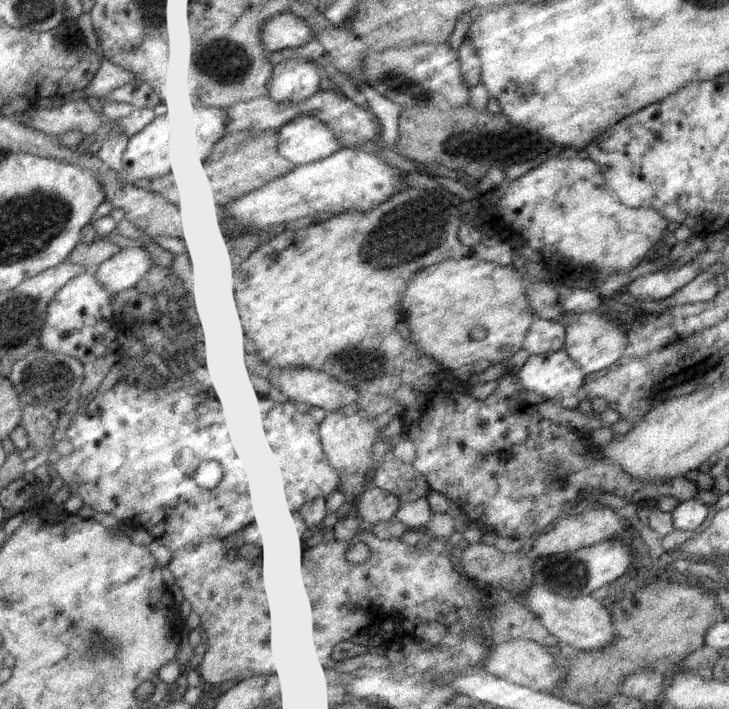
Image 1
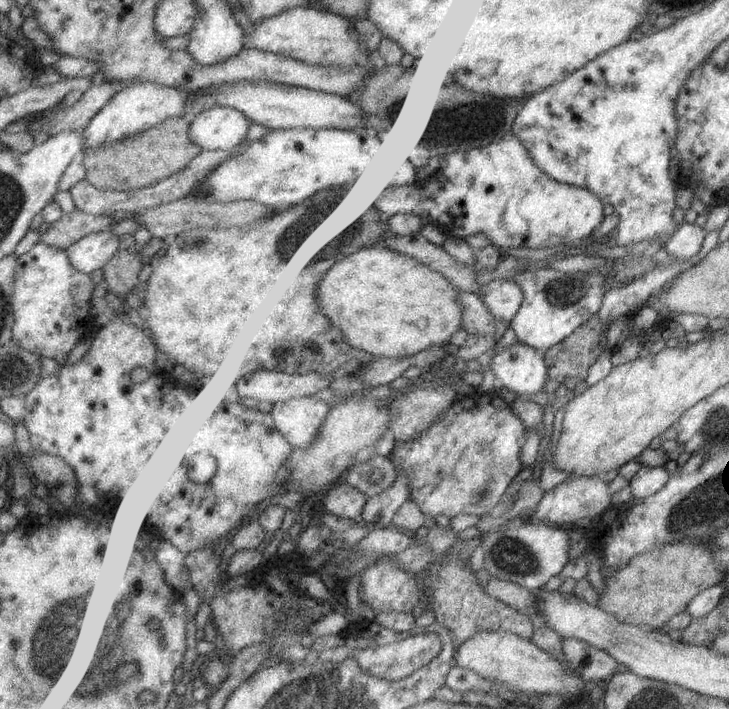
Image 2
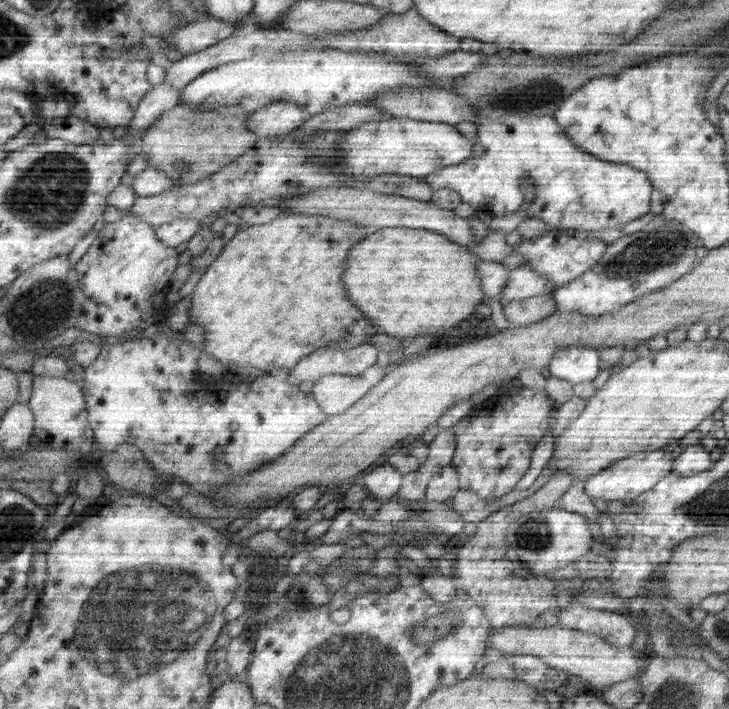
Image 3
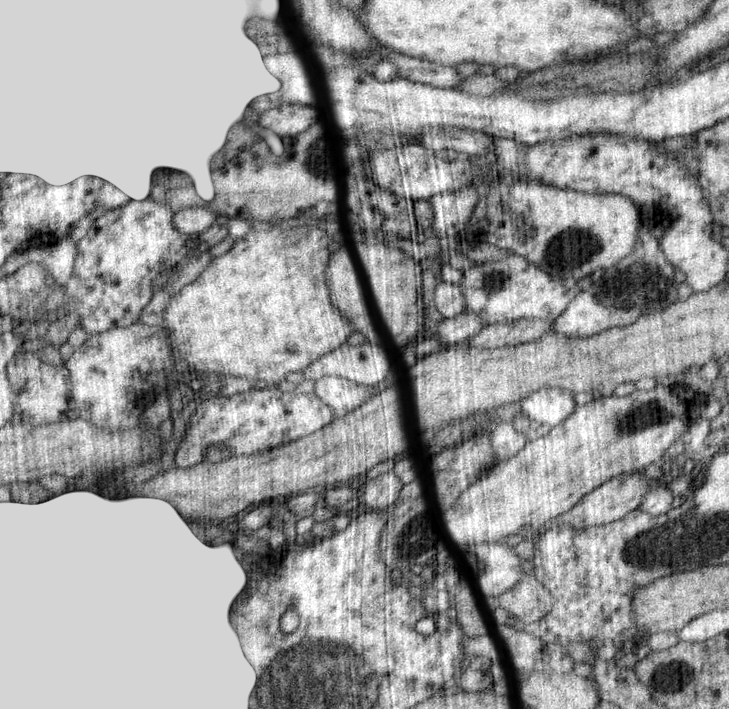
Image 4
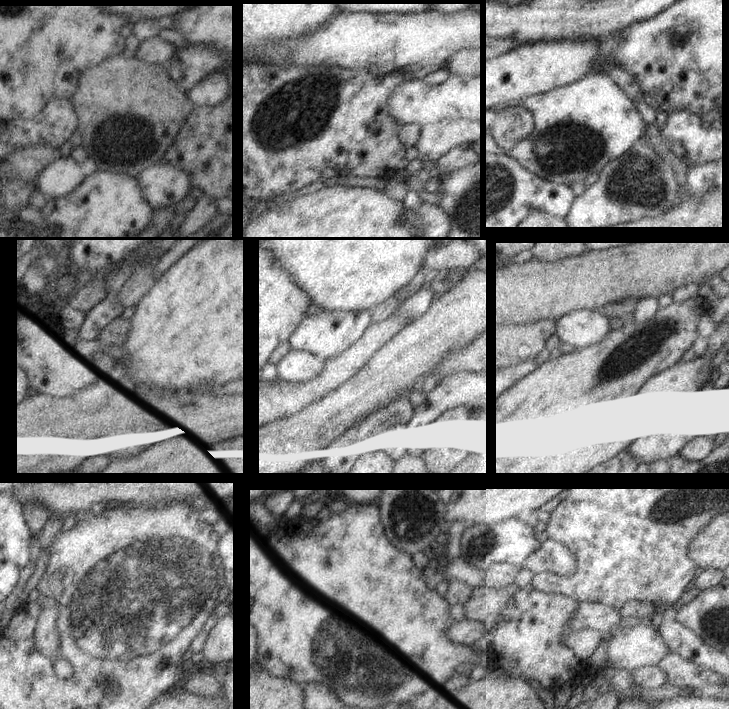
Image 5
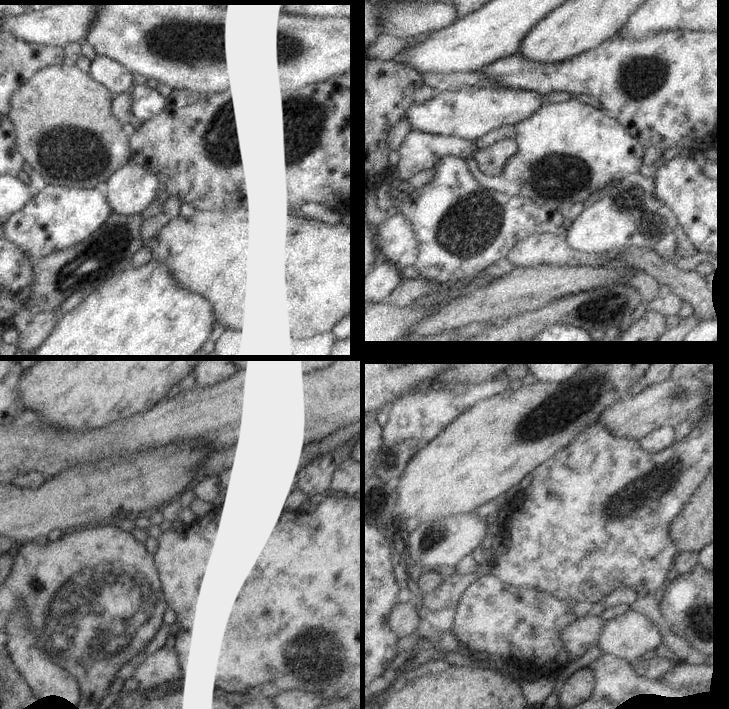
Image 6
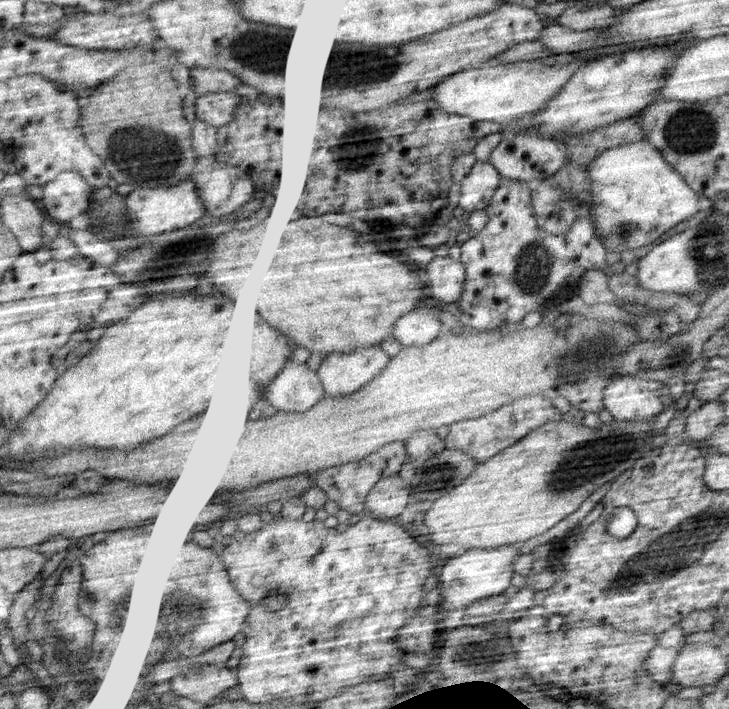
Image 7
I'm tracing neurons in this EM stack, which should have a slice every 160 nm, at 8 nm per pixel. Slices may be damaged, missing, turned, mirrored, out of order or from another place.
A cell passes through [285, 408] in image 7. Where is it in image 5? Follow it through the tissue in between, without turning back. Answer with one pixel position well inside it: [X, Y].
[297, 366]

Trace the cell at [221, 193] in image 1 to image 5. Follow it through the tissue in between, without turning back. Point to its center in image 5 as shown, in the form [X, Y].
[129, 112]

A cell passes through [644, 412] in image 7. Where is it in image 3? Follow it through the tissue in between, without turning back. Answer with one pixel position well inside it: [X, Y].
[574, 364]

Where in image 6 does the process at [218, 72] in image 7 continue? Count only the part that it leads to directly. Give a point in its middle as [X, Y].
[103, 70]

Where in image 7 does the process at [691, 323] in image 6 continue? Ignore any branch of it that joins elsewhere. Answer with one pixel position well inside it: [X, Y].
[708, 417]

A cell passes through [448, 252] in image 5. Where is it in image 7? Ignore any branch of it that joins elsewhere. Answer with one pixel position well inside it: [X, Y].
[418, 328]

